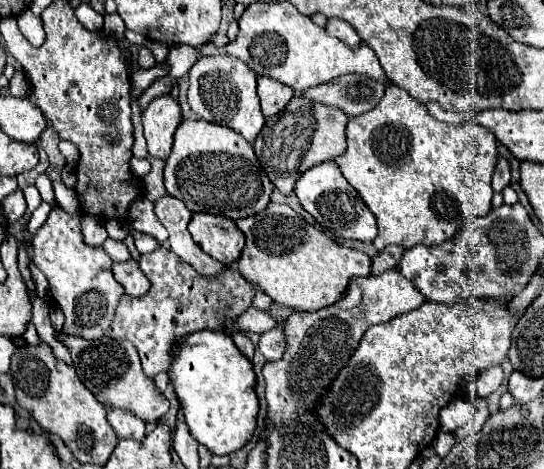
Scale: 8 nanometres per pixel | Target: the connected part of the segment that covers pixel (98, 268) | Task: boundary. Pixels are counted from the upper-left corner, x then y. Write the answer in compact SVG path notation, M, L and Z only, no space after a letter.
M53 207L47 221L33 237L31 259L47 277L51 299L65 315L65 323L57 335L101 339L113 321L115 309L123 295L123 287L115 281L111 273L113 261L103 251L103 247L91 247L83 241L79 215L71 217L61 207Z

